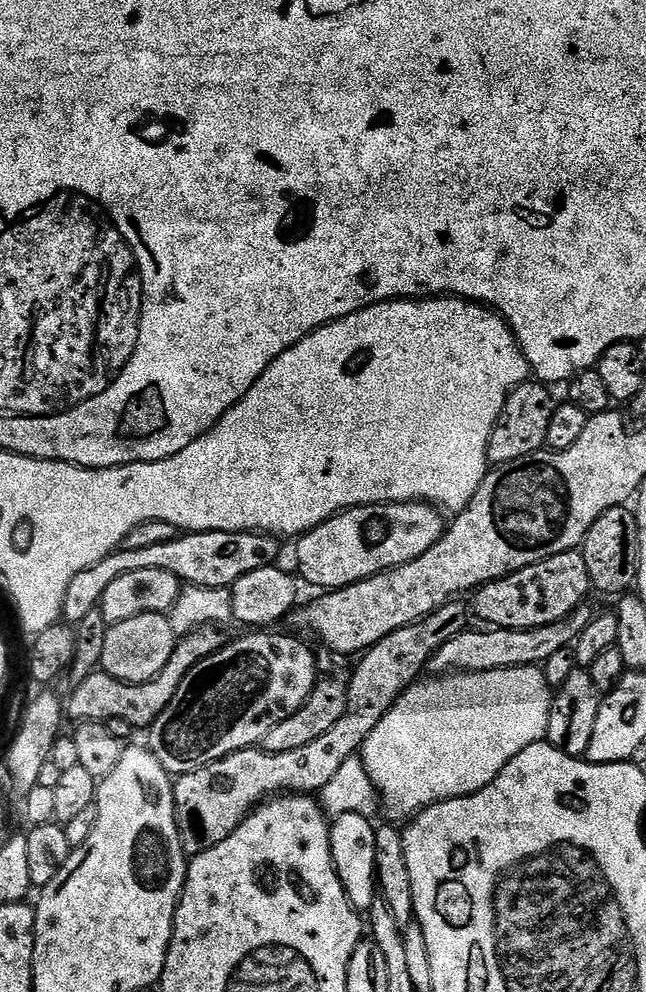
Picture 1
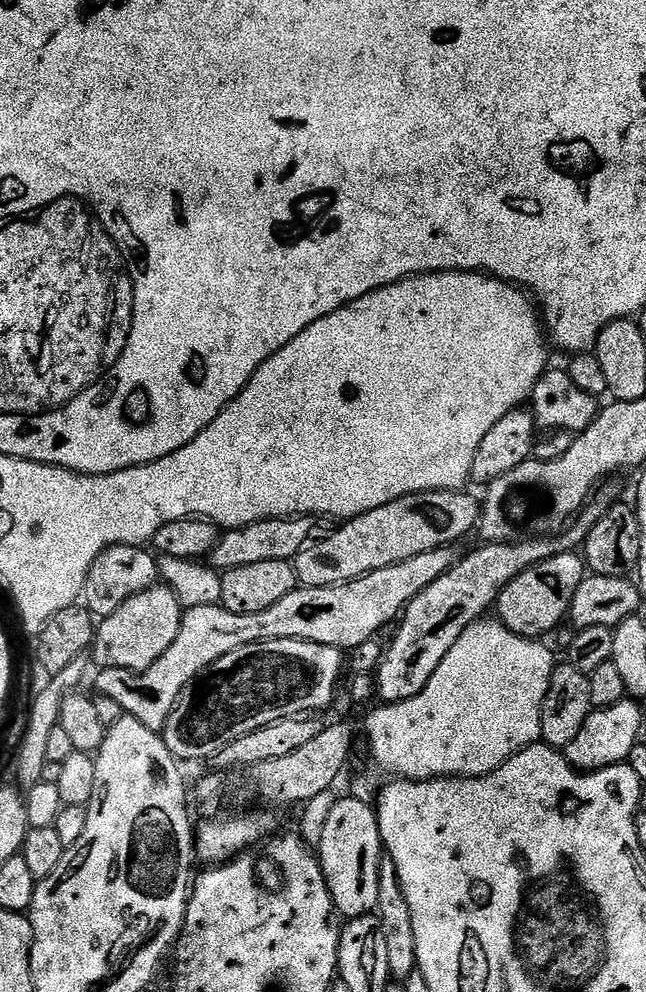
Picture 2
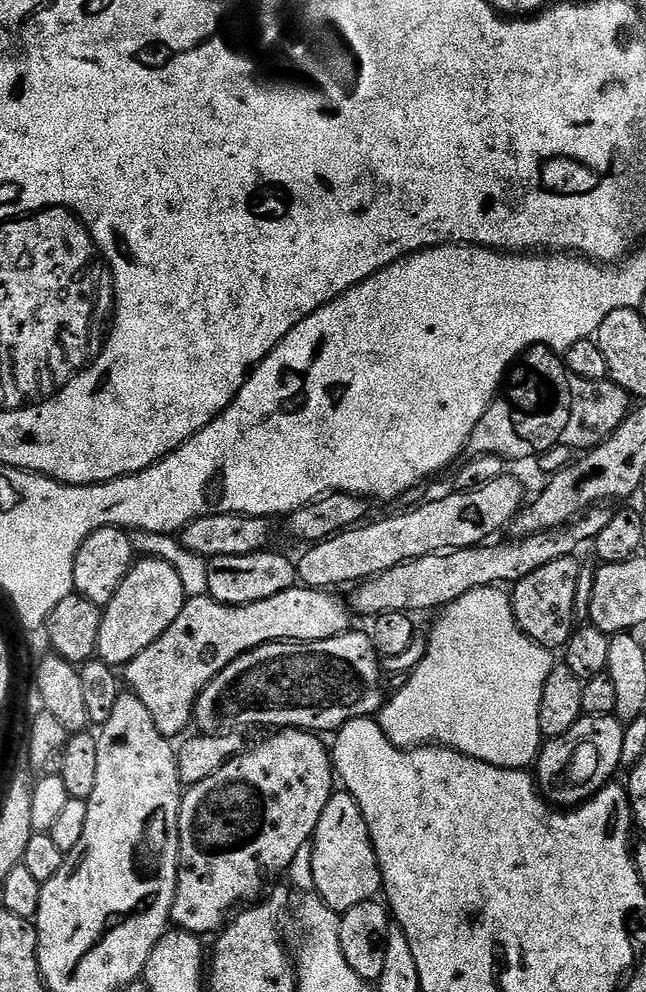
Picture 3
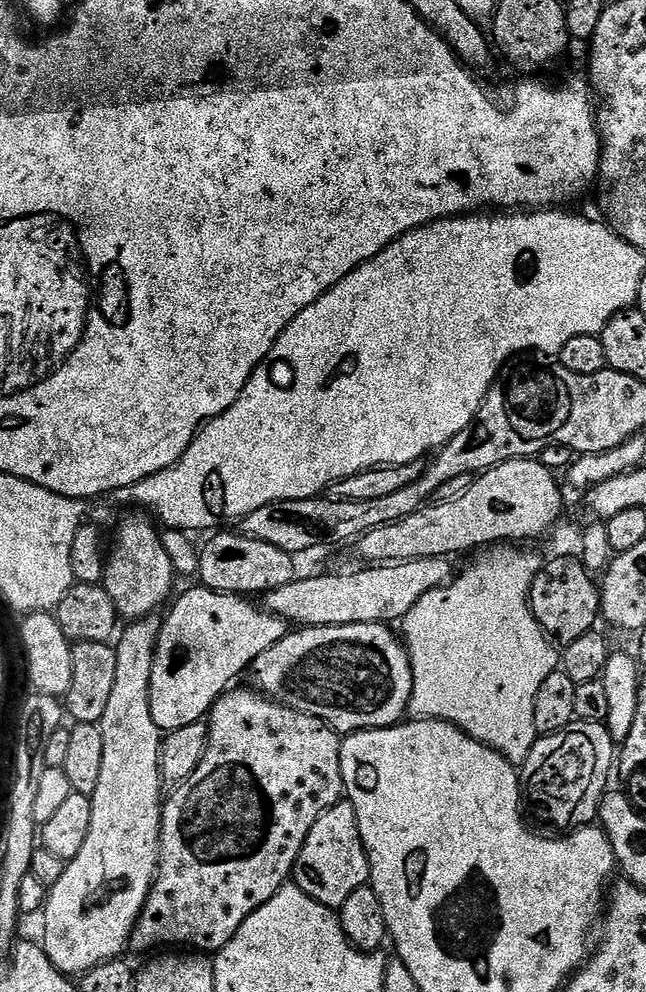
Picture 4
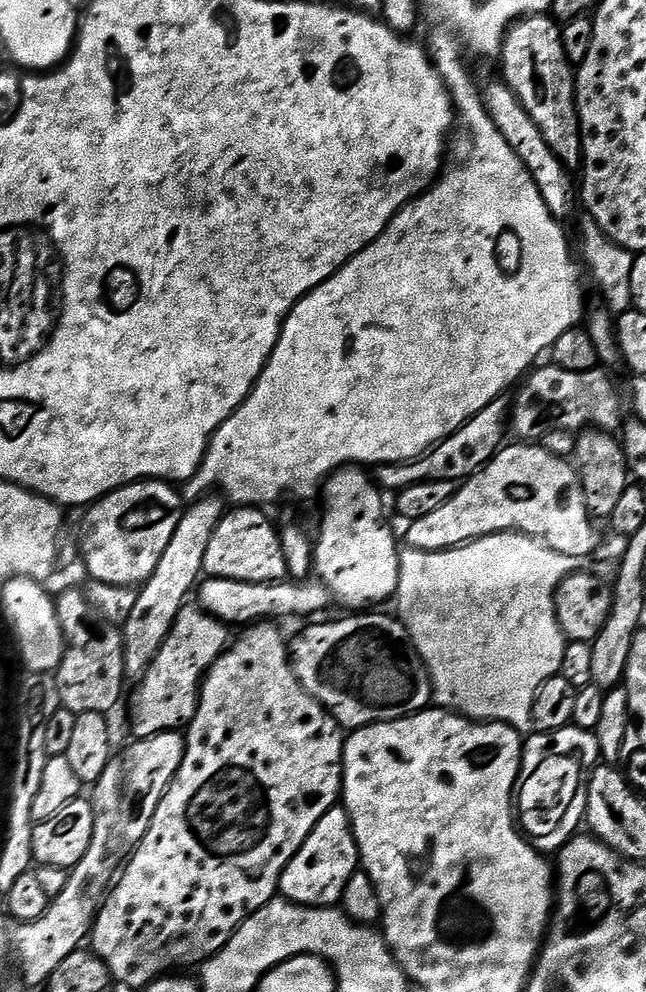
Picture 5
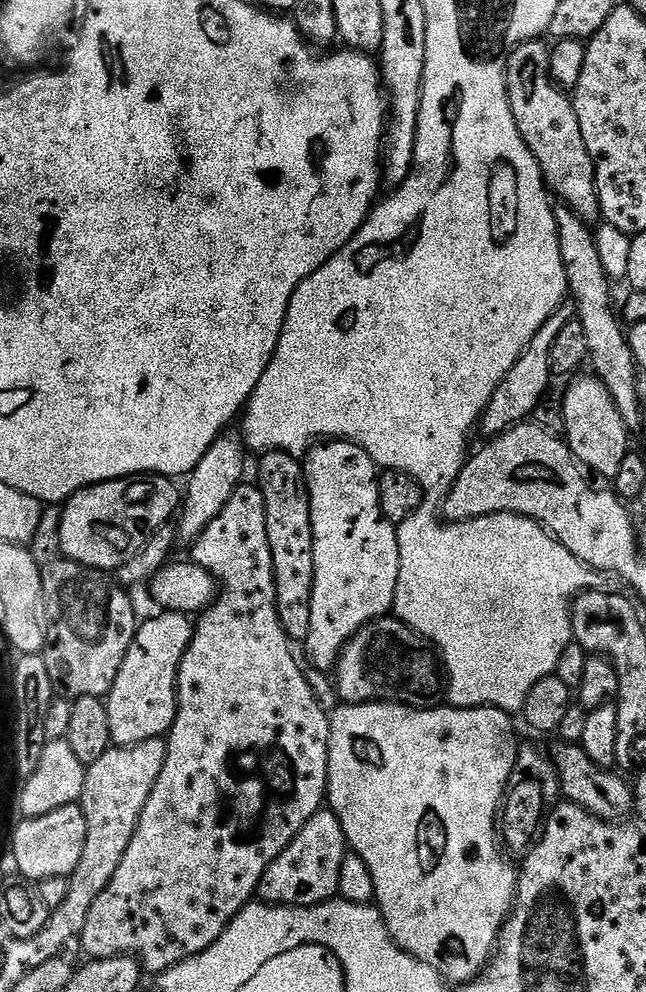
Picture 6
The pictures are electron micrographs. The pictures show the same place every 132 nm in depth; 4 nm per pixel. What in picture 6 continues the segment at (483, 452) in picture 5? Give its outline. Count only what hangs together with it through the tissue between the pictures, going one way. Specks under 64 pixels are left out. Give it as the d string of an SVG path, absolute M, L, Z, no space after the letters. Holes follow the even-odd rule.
M561 306L554 314L550 314L550 318L546 318L542 330L538 330L534 338L530 338L530 346L526 346L522 358L514 362L510 374L502 378L498 390L494 390L490 402L484 407L484 415L480 418L478 428L479 431L485 432L485 437L501 436L503 432L509 432L516 425L525 423L531 417L532 411L549 395L548 383L553 383L554 380L550 366L550 350L554 350L554 342L558 333L565 328L566 322L575 319L575 307Z

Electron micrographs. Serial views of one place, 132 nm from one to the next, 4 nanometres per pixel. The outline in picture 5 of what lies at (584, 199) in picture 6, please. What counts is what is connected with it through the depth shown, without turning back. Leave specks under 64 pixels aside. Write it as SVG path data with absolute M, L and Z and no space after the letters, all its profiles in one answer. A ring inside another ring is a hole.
M551 15L525 16L516 21L504 35L498 61L504 67L502 79L514 90L518 102L526 106L526 114L534 118L534 126L542 130L546 146L554 150L556 157L569 168L581 167L584 159L580 119L576 109L576 73L574 66L562 50L561 25Z

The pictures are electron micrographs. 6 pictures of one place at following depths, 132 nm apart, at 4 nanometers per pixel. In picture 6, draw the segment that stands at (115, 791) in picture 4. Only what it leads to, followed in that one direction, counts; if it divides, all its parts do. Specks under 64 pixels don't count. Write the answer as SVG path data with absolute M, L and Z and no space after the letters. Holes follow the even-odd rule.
M229 434L221 435L206 454L202 454L202 462L194 466L194 470L187 477L188 489L182 492L182 503L178 509L178 536L181 541L194 542L202 535L206 526L222 512L222 506L230 500L234 490L239 488L244 476L245 447L239 439ZM244 476L244 477L243 477Z

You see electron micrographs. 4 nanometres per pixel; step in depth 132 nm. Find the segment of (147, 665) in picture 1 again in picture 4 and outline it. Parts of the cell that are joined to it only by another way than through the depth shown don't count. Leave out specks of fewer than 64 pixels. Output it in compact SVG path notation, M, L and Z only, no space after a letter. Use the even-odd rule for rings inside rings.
M147 515L144 516L128 516L126 518L124 516L119 521L114 532L116 545L113 548L111 545L110 555L104 566L102 587L110 594L117 613L123 619L125 616L125 621L128 622L159 613L161 611L159 608L163 609L173 595L174 571L170 556L163 546L157 525Z

